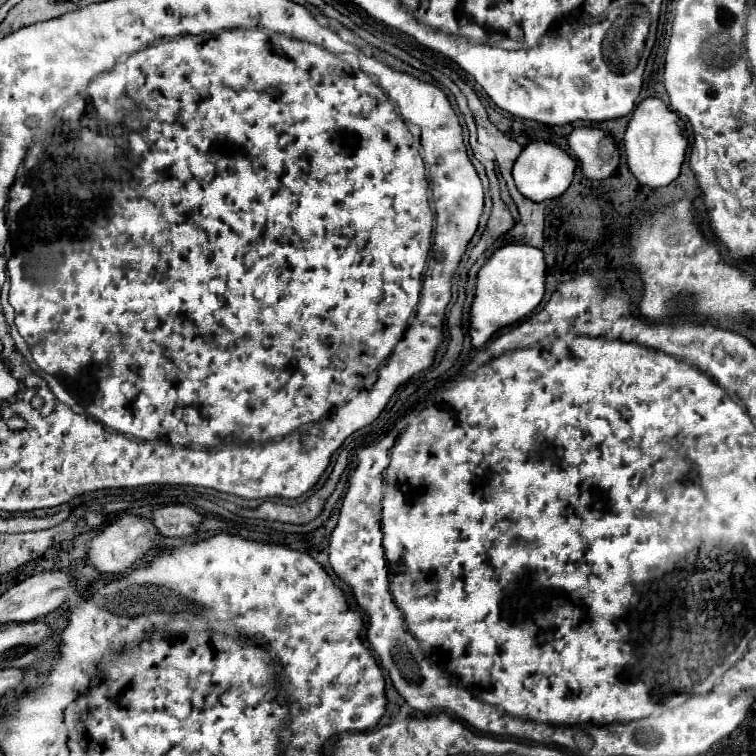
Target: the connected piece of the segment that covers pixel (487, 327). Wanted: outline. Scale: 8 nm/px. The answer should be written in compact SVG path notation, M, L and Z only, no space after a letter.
M504 245L494 251L486 265L478 271L476 297L470 309L470 339L476 349L502 327L508 327L530 315L544 297L544 257L530 245Z

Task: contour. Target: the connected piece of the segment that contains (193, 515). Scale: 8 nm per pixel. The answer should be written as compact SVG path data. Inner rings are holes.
M186 505L160 507L152 515L152 523L164 537L190 537L200 531L204 517Z

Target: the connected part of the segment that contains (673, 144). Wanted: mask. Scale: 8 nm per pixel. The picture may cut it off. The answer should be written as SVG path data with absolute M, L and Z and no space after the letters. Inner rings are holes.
M644 99L632 113L632 119L624 133L624 153L632 175L648 187L666 187L680 175L680 167L686 155L688 139L684 137L684 127L680 117L670 111L660 99Z

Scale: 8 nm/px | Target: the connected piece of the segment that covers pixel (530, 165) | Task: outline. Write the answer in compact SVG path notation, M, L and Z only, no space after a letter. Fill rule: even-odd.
M534 141L534 143L528 143L522 149L520 157L516 159L514 181L520 193L524 193L524 197L528 197L530 201L548 201L548 199L560 197L568 189L568 185L574 179L574 169L576 169L576 161L558 145L552 145L546 141Z

